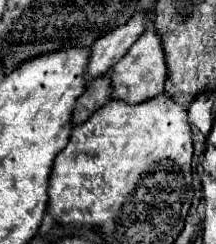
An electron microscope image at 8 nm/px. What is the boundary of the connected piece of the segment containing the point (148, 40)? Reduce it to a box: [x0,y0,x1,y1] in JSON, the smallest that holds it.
[111,27,165,103]

